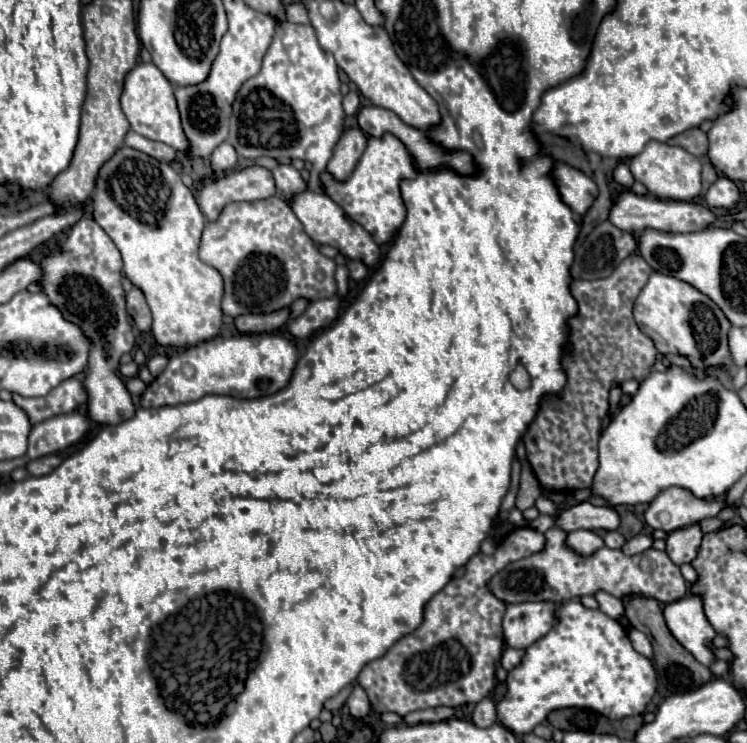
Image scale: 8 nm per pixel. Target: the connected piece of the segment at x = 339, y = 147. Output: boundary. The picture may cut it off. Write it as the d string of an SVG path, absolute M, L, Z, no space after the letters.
M348 128L340 142L334 148L334 156L330 158L326 170L336 178L336 180L344 180L350 176L350 172L354 170L354 164L358 162L358 158L362 156L364 148L366 148L366 134L360 128Z

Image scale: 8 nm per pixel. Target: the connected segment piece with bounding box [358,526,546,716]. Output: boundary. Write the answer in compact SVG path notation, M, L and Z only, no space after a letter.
M524 526L510 532L494 554L476 554L468 560L464 574L450 580L428 604L424 624L400 638L384 658L364 666L358 684L366 690L376 712L406 716L414 710L436 706L462 706L480 702L494 690L496 662L504 650L502 616L506 604L490 592L490 580L508 564L540 552L546 546L544 534Z

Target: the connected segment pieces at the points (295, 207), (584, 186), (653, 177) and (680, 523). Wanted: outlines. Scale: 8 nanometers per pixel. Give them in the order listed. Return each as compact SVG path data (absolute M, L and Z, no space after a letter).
M304 190L304 192L298 192L292 198L288 198L286 204L290 204L292 212L302 222L304 232L316 244L330 244L330 246L338 248L342 254L346 254L348 258L352 258L352 260L360 258L366 266L374 266L378 262L380 248L376 246L372 236L360 224L354 224L354 220L348 220L346 212L342 212L342 208L334 200L330 200L326 194L316 194L312 190Z
M562 162L556 164L556 184L560 188L560 196L562 200L580 216L584 216L590 206L594 204L596 196L598 196L598 188L596 182L592 178L588 178L586 174L582 174L576 168L570 168Z
M648 142L646 148L630 160L630 170L638 182L642 182L654 196L668 200L692 200L702 192L700 160L680 146L668 146L662 142Z
M666 488L648 504L644 518L652 530L678 530L690 524L696 524L704 518L718 516L724 510L724 500L700 500L694 498L688 490Z

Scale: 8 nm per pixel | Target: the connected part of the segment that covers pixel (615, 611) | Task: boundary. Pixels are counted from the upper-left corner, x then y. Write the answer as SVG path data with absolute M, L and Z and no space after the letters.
M598 592L598 594L596 594L596 600L598 600L598 604L600 604L600 610L602 610L604 614L608 614L610 618L620 620L620 618L624 616L622 600L618 600L618 598L614 598L614 596L606 594L606 592Z

